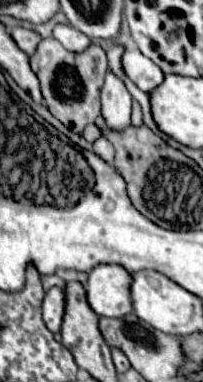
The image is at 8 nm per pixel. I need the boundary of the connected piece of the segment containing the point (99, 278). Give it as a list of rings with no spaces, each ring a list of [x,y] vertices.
[[[98,265],[86,281],[86,299],[102,317],[122,317],[132,313],[130,273],[120,265]]]

